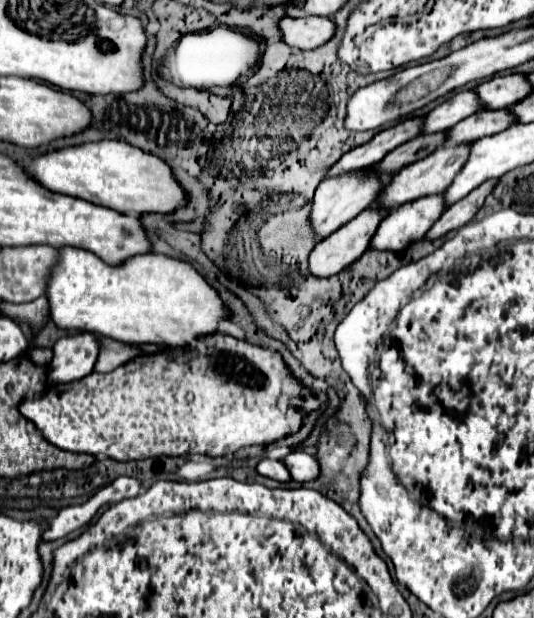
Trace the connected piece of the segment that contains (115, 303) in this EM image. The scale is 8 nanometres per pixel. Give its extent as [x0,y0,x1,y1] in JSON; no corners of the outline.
[47,247,231,347]

